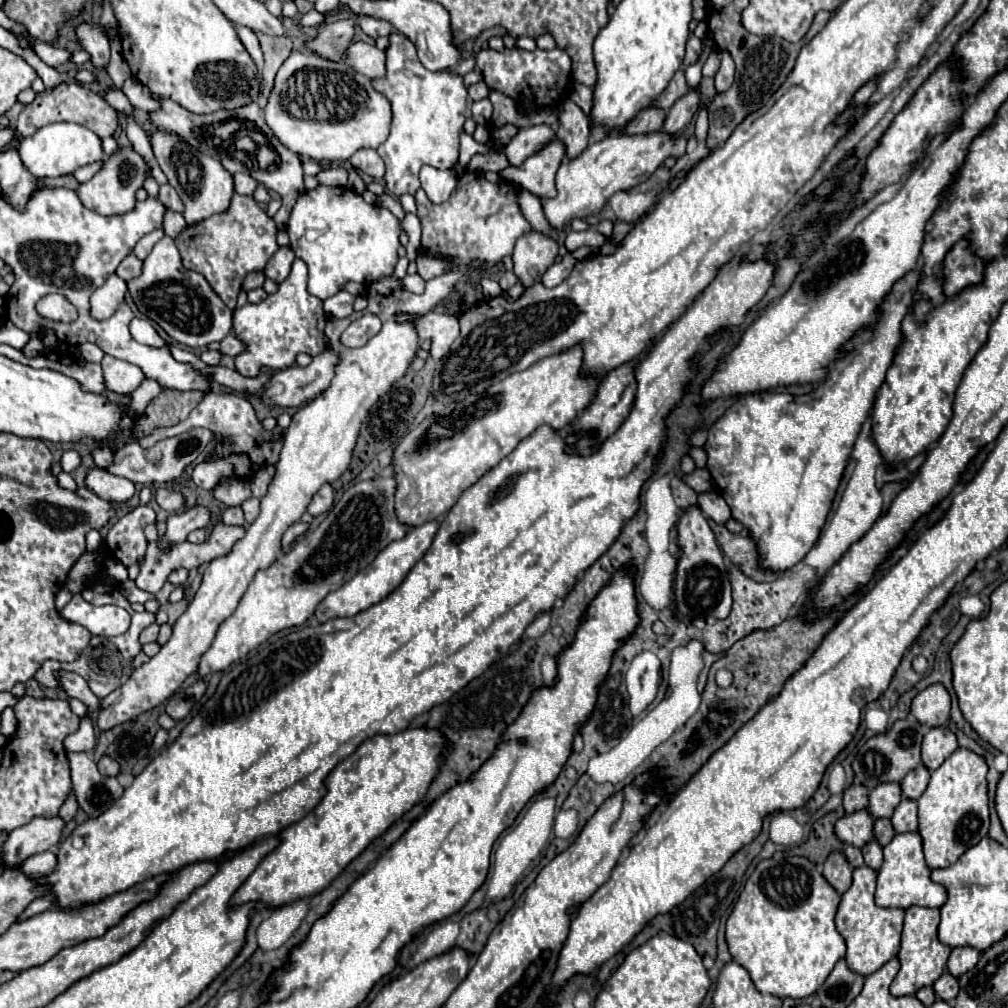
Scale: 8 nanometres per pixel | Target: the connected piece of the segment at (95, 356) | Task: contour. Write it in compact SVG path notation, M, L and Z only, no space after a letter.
M86 342L86 344L80 344L78 346L78 356L82 356L88 362L100 362L104 358L104 352L96 344Z

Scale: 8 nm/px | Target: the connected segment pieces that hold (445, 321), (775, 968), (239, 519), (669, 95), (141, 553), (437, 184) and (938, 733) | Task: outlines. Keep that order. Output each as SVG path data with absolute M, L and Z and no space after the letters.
M432 310L428 314L422 314L422 316L400 312L400 314L396 314L396 322L412 322L420 340L430 338L432 340L430 356L434 360L444 358L448 354L452 342L460 334L458 318L446 316L446 314L438 314L436 310Z
M786 856L762 860L748 878L744 896L740 894L732 914L728 916L726 942L730 954L750 972L752 982L762 994L772 994L778 998L806 998L826 982L836 962L846 956L846 940L838 934L834 922L838 904L840 894L828 884L820 868L808 858Z
M228 508L226 512L224 512L224 524L228 524L228 526L246 526L246 520L244 520L244 514L242 514L242 508Z
M680 68L680 70L674 74L674 78L670 80L668 88L658 96L656 104L658 104L660 108L664 108L664 110L670 110L670 108L672 108L672 104L674 104L680 96L684 96L688 90L690 90L690 86L686 84L684 68Z
M136 506L126 516L118 518L106 536L106 546L110 552L124 560L124 566L132 566L144 560L148 540L144 536L144 526L156 520L156 512L150 506Z
M422 168L420 172L420 182L422 182L422 188L424 192L428 194L428 198L434 202L434 204L442 204L448 200L450 196L450 176L452 176L452 170L436 170L436 168Z
M948 726L930 728L922 742L922 762L930 770L942 766L942 762L958 748L958 738Z

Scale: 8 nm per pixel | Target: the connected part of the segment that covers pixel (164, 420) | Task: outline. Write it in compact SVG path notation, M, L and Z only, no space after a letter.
M162 390L160 396L156 396L150 406L146 408L144 418L136 418L136 424L132 428L132 436L136 436L138 432L146 432L154 426L172 426L178 424L180 420L184 420L190 414L190 408L194 408L194 404L198 404L198 400L202 400L202 392L170 392L170 390Z

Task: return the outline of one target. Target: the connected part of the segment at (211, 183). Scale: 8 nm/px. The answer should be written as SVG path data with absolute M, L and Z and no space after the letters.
M156 130L156 132L148 134L148 138L150 138L154 156L156 156L162 172L166 174L168 182L174 186L174 190L180 194L180 198L186 206L184 218L188 224L198 224L198 222L210 218L212 214L224 212L230 206L230 200L234 194L234 176L222 166L220 160L204 156L202 152L198 152L194 146L184 142L174 132Z

